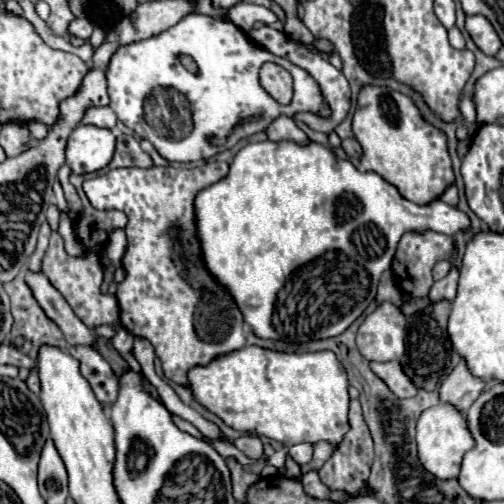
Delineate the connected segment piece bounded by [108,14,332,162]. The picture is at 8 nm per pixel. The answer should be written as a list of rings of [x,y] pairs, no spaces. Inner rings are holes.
[[[188,14],[160,36],[118,48],[108,66],[108,96],[118,120],[140,138],[152,142],[158,154],[172,162],[212,158],[232,148],[238,140],[264,130],[264,124],[280,114],[294,116],[296,112],[312,112],[324,114],[326,118],[332,114],[318,82],[306,70],[252,44],[252,40],[226,18],[202,14]],[[178,54],[188,54],[196,62],[198,72],[188,72],[178,60]],[[264,62],[276,62],[292,74],[294,98],[288,106],[278,104],[260,86],[258,70]],[[248,116],[258,116],[258,120],[238,126],[238,120]],[[210,136],[226,138],[226,144],[214,146],[208,142]]]

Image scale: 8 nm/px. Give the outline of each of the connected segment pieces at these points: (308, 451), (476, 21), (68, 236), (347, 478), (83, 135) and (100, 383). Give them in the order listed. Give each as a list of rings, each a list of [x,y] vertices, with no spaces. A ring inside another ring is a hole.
[[[308,442],[290,446],[290,456],[292,456],[298,464],[308,464],[308,462],[312,460],[312,452],[314,452],[314,446],[308,444]]]
[[[474,14],[474,16],[466,16],[466,30],[468,34],[472,36],[474,44],[488,56],[496,56],[496,52],[502,48],[502,42],[496,34],[496,30],[492,28],[492,24],[480,16],[480,14]]]
[[[62,214],[62,220],[60,220],[60,230],[58,230],[58,234],[60,234],[62,240],[64,240],[64,250],[66,250],[68,256],[84,256],[84,248],[82,248],[78,236],[74,234],[70,220],[68,220],[64,214]]]
[[[358,400],[350,402],[350,430],[344,436],[344,440],[338,444],[336,452],[328,458],[328,462],[322,466],[322,482],[330,488],[330,490],[340,490],[348,496],[358,496],[364,494],[368,490],[366,486],[366,476],[370,474],[370,466],[374,460],[374,444],[370,438],[370,430],[362,418],[362,408]]]
[[[80,124],[72,130],[66,148],[66,164],[70,164],[74,174],[96,172],[112,160],[114,154],[114,132],[108,128]]]
[[[72,346],[68,348],[68,352],[76,356],[76,360],[80,362],[82,376],[92,384],[92,390],[98,402],[102,404],[102,408],[110,410],[120,390],[118,376],[112,372],[110,364],[94,348],[88,348],[88,346]]]

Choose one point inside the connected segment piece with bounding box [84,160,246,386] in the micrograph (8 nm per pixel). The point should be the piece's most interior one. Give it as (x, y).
(168, 297)

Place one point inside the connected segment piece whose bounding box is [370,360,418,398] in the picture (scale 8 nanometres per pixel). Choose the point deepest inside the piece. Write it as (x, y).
(390, 373)

